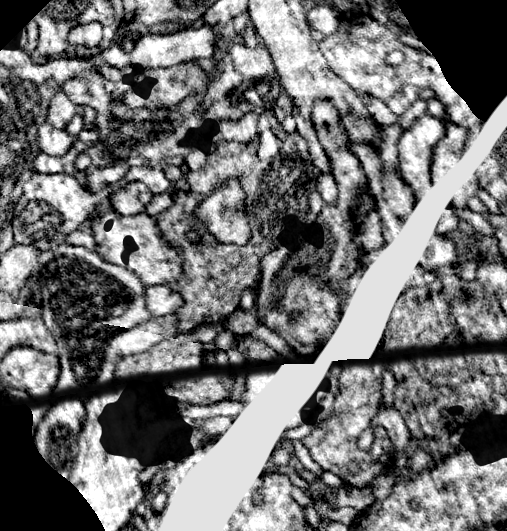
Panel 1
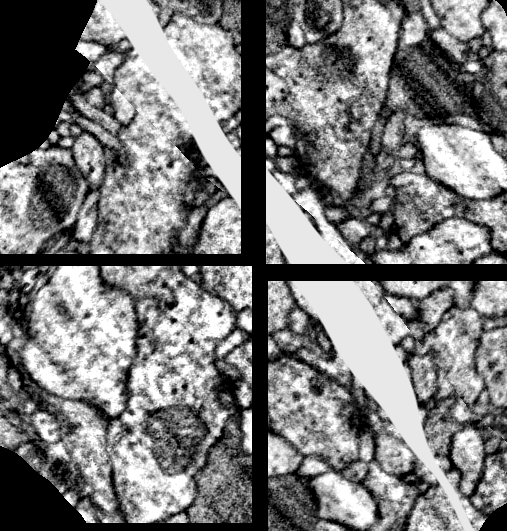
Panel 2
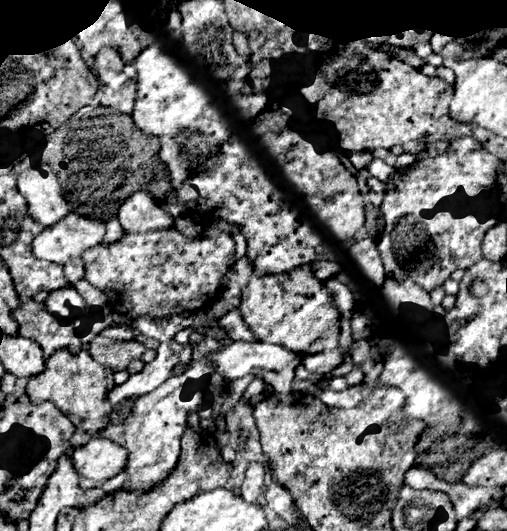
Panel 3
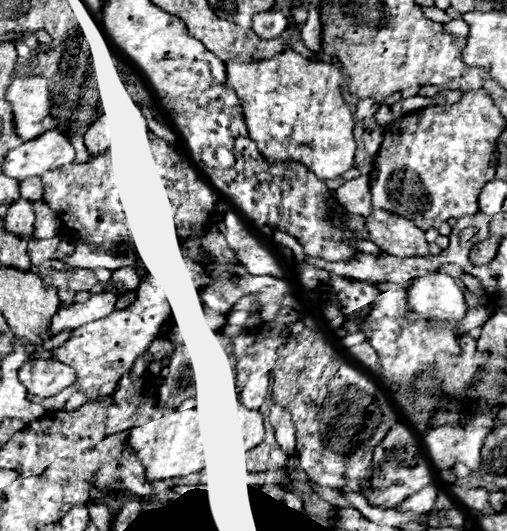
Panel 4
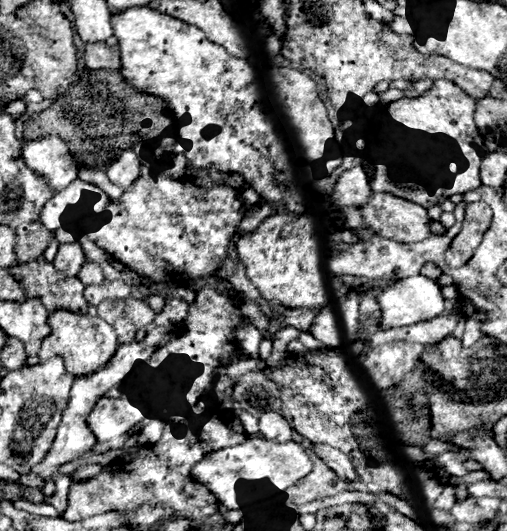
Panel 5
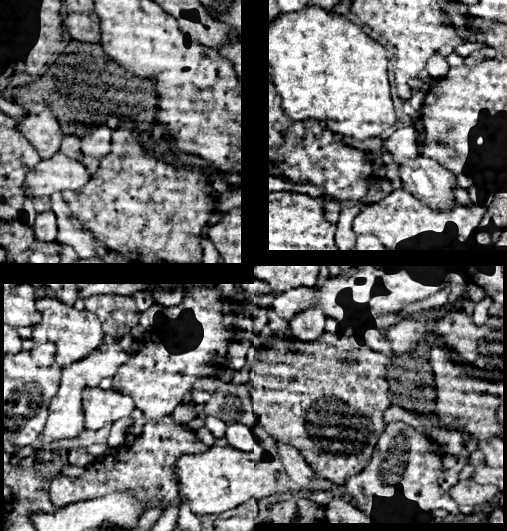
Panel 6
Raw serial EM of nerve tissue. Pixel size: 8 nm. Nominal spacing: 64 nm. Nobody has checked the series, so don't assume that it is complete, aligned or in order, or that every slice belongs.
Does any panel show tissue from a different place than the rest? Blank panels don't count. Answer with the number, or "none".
1

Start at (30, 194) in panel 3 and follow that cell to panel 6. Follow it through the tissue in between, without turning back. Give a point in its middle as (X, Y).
(45, 135)

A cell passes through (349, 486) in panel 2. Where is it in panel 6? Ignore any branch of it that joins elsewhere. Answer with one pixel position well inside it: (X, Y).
(52, 176)

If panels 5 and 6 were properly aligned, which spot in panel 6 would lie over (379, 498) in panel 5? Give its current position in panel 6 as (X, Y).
(327, 495)

